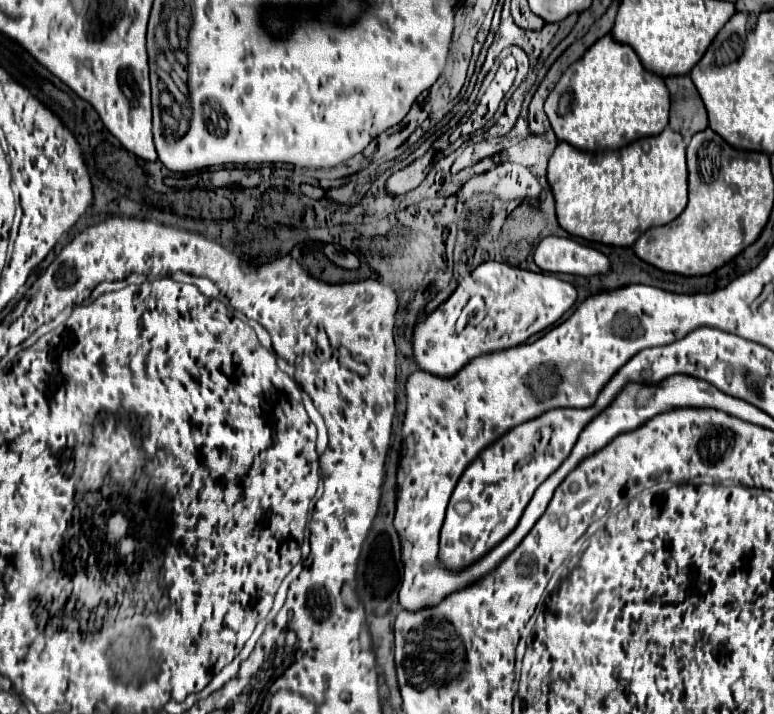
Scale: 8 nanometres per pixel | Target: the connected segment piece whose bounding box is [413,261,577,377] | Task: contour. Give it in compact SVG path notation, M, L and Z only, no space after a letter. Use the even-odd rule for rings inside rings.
M485 261L467 277L459 279L457 289L441 307L431 311L425 319L417 321L413 331L413 359L419 369L427 373L441 377L455 375L479 355L503 351L507 347L525 343L531 335L547 329L557 319L561 319L561 315L575 303L575 299L575 287L551 273L533 273L527 269L511 267L507 263ZM473 295L483 295L483 301L487 305L485 319L477 327L465 327L457 335L455 321Z

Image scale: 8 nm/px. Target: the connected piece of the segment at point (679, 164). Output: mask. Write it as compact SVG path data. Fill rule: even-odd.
M663 129L659 135L655 137L641 137L617 151L603 151L603 153L585 153L585 151L579 151L575 149L573 145L561 141L555 149L555 153L551 155L549 159L549 169L547 169L547 179L549 179L549 185L553 189L553 195L555 195L555 203L557 203L557 219L559 219L559 225L569 233L569 235L575 235L575 237L583 237L587 241L599 241L599 243L605 243L605 245L619 245L619 247L629 247L637 241L637 237L647 231L649 227L653 225L665 225L669 221L673 221L675 217L679 217L687 205L687 163L685 163L685 141L679 133L671 131L671 129Z

